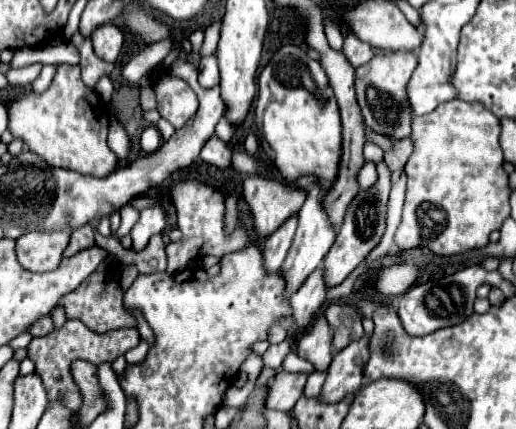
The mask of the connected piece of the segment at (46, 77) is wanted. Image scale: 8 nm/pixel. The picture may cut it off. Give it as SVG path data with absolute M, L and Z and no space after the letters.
M45 65L41 69L41 75L31 83L31 91L33 93L43 93L45 89L49 89L49 85L53 81L53 75L55 75L55 65Z

